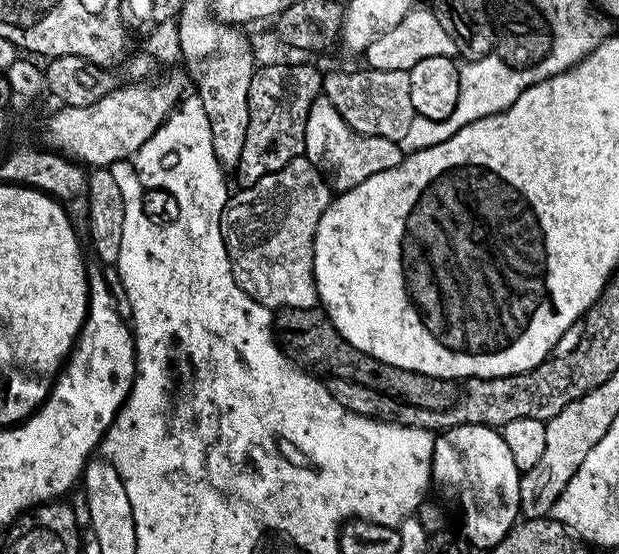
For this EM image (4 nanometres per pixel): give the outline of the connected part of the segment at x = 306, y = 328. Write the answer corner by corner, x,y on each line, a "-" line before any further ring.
321,307
279,308
273,313
272,327
282,353
303,372
319,378
335,376
355,380
360,382
360,386
368,386
368,390
380,390
380,394
396,398
396,402
420,406
420,410
444,410
458,400
460,388
455,381
420,374
416,370
404,370
404,366
392,366
388,362
380,362
380,358
372,358
372,354
364,354
364,350
356,350
356,346
352,346
352,342
336,330

